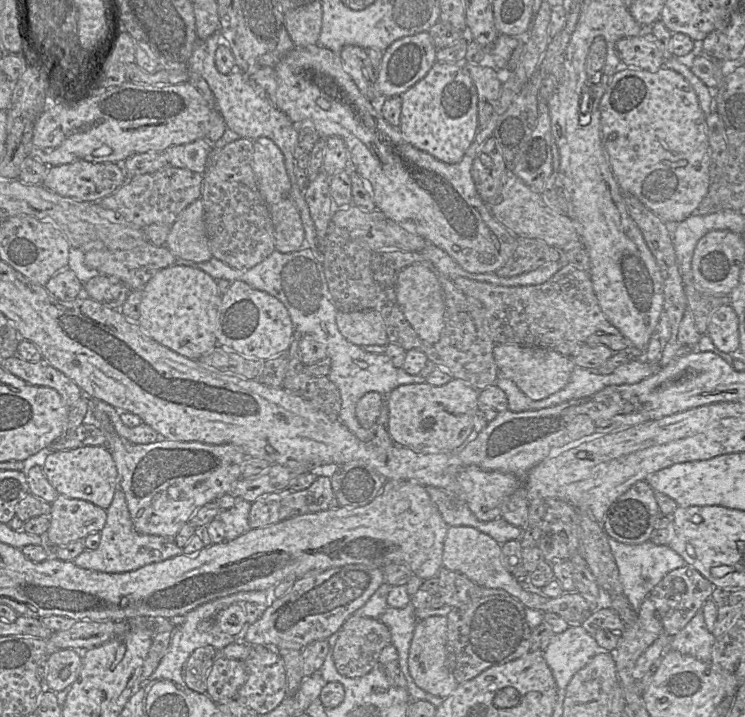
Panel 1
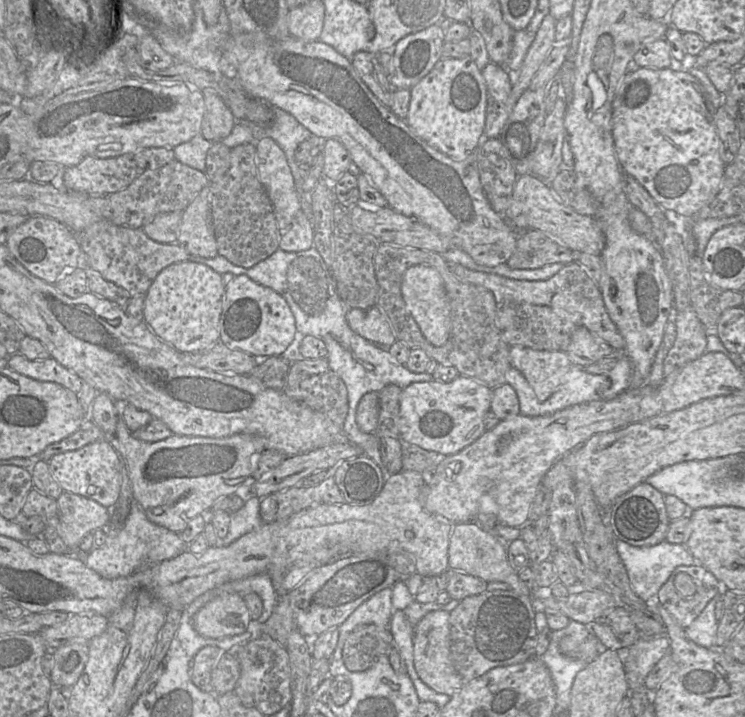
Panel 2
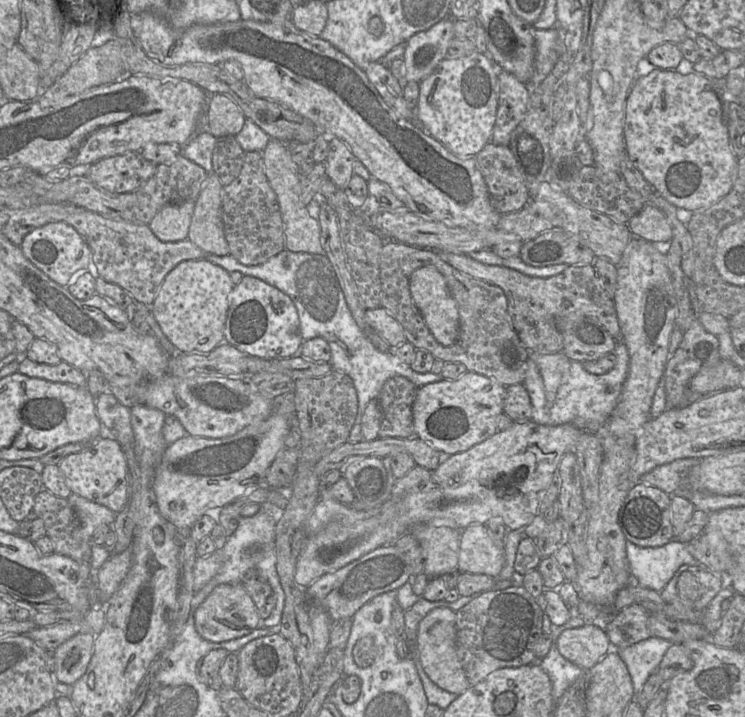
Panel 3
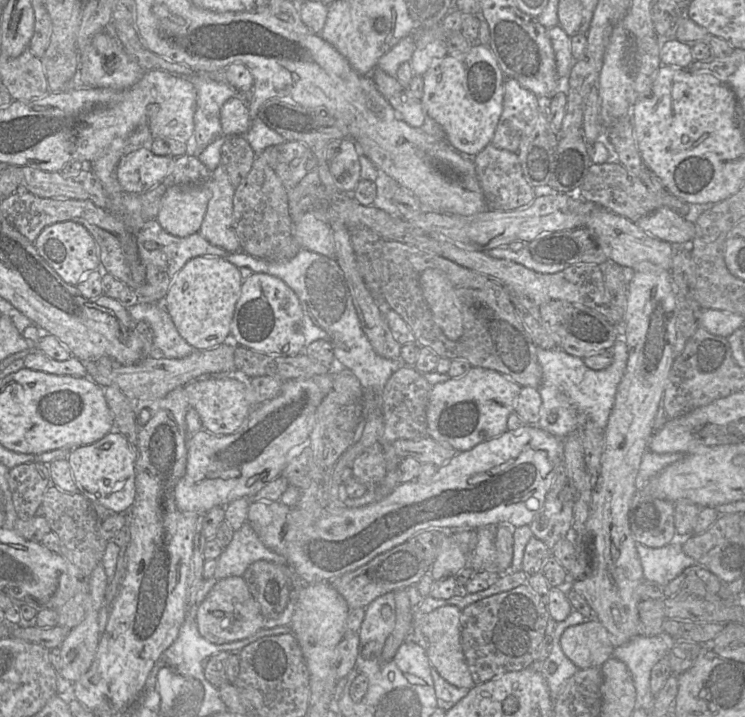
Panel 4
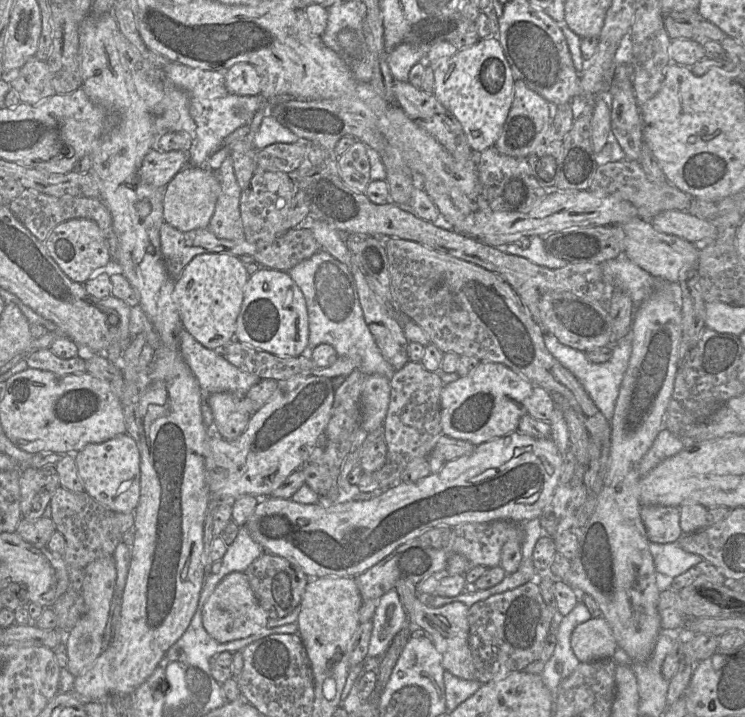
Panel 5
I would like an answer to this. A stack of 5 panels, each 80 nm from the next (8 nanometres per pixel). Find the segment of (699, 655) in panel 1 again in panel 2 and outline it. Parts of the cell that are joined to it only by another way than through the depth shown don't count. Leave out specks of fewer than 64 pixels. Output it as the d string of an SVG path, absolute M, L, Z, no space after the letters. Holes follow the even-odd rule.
M717 594L700 615L685 629L687 638L699 646L716 649L716 634L719 621L715 616L715 607L722 594Z

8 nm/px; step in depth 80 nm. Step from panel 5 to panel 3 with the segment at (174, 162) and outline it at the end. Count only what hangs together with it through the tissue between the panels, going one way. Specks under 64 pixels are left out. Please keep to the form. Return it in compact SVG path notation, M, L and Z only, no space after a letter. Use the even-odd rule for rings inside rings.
M129 152L122 155L101 159L89 166L87 172L91 182L111 194L130 193L143 186L154 174L156 165L142 157L140 152Z

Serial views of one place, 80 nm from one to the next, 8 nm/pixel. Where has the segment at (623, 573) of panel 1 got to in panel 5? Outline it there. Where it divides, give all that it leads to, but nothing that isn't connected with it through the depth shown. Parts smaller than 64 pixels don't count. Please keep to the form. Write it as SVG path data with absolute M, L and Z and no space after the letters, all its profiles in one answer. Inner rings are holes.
M679 541L666 544L650 542L649 548L657 573L671 578L681 575L704 560L699 555L685 551Z

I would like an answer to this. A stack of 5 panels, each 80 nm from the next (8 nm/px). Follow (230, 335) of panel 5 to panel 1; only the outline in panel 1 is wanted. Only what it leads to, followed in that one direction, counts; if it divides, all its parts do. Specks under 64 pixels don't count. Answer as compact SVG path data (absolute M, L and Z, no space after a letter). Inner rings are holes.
M171 265L158 271L142 288L138 325L154 341L188 358L198 360L216 345L216 327L222 295L216 280L187 266Z

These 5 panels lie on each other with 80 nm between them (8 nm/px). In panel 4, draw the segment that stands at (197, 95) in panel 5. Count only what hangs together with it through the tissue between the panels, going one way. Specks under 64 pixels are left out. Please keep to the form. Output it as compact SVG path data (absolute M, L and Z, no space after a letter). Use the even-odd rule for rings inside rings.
M194 73L187 77L198 91L194 114L194 132L187 143L187 155L199 154L221 135L220 110L230 98L241 98L248 106L250 92L239 92L228 83L218 82L204 74Z

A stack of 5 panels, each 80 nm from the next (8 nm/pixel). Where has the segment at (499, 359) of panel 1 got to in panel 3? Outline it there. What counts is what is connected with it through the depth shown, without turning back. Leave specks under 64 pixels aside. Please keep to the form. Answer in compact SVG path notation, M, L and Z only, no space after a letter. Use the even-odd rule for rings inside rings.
M562 351L555 354L531 352L530 359L537 365L541 374L546 400L553 402L562 376L569 368L570 360Z

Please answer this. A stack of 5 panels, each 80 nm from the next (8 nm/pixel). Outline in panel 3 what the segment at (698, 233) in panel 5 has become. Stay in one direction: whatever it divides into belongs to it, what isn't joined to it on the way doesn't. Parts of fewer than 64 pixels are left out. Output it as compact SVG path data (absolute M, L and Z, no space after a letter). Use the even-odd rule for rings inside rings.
M646 204L626 225L634 237L652 243L668 244L673 236L666 214L652 204Z

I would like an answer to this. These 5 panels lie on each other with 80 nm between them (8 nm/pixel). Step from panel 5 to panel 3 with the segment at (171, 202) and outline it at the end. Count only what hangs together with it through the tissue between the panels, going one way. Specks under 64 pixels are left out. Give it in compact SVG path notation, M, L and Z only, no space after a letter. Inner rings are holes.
M195 200L170 203L162 207L148 224L162 242L178 242L187 238Z

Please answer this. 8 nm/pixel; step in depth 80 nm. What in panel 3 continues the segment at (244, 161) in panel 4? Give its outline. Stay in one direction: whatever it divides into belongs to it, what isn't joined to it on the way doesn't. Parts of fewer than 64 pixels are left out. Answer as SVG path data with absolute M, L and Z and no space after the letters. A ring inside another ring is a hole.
M235 136L218 138L212 153L212 172L218 176L223 187L238 177L245 154Z

